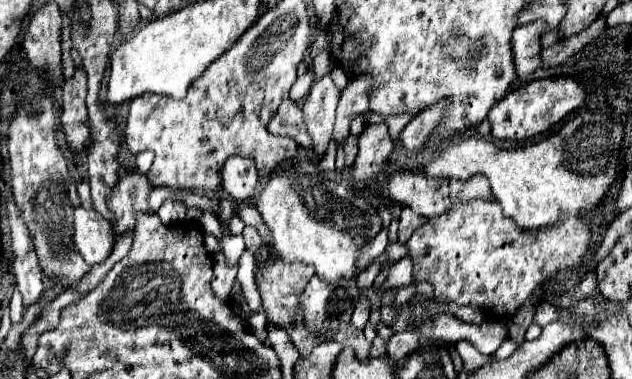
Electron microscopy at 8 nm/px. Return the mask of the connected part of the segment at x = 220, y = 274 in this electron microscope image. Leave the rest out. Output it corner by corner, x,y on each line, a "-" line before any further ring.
219,253
215,255
215,265
213,265
213,293
219,299
229,299
233,283
235,283
235,275
237,275
237,265
229,267
225,263
225,257

